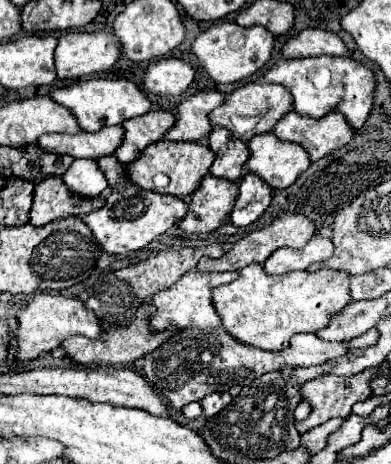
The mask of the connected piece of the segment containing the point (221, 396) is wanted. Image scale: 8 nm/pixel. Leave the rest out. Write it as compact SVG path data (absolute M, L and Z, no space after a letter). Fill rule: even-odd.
M214 392L214 394L206 396L200 404L204 408L204 416L214 416L220 410L224 410L230 402L232 402L232 396L228 392Z

